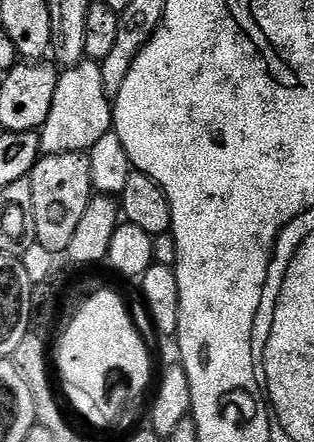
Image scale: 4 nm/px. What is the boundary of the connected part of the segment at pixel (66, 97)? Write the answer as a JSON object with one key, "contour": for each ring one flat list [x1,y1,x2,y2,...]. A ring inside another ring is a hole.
{"contour":[[84,58,72,68,63,68,53,94,53,106,49,106,49,118,38,129,40,153,87,152,112,128,113,100,105,94,105,82,101,82,99,64]]}

